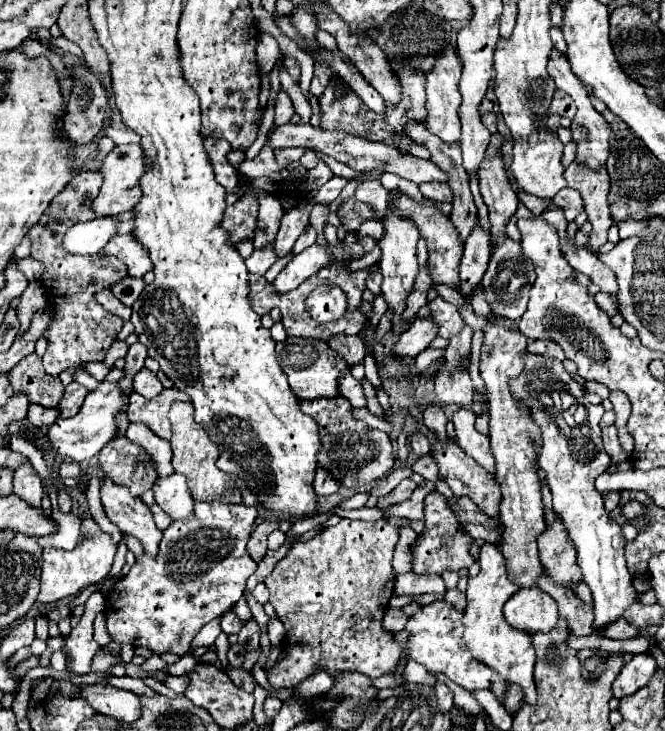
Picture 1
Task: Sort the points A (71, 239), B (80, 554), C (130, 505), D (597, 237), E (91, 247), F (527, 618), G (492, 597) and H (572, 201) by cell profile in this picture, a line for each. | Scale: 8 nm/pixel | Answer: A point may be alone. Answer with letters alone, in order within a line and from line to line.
A E
B
C
D
F
G
H

